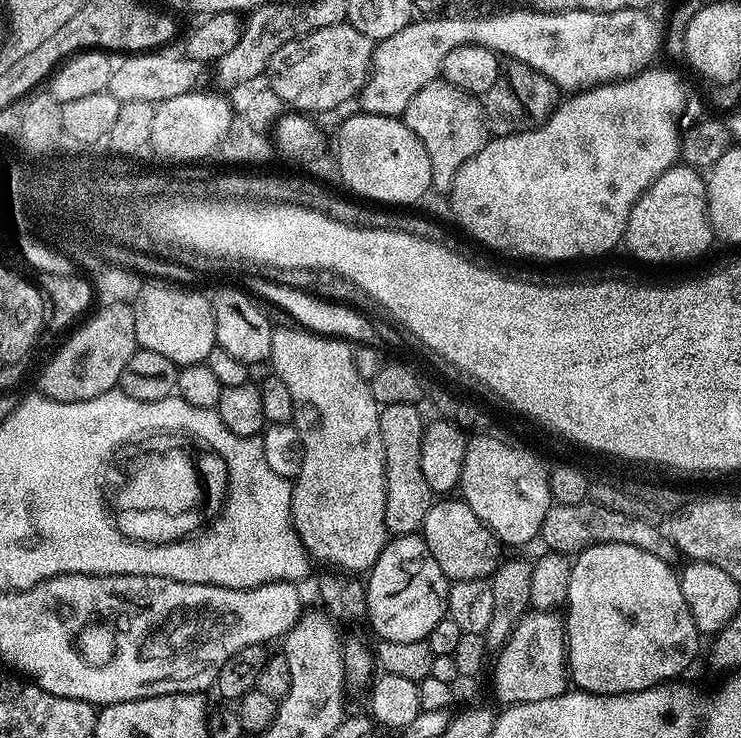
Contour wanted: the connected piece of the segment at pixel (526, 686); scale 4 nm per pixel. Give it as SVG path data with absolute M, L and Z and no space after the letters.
M529 611L516 623L503 648L495 653L492 688L501 705L542 702L542 698L554 698L569 691L568 636L564 633L564 620L558 617L556 612Z

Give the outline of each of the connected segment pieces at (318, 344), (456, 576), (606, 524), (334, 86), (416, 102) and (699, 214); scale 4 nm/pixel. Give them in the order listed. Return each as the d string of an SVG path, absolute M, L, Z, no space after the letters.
M291 326L292 328L277 327L272 334L270 342L270 365L271 371L282 382L286 382L290 389L290 398L294 398L293 421L300 435L300 445L302 446L302 470L298 470L295 481L292 485L292 528L296 531L296 537L300 540L300 545L304 547L305 553L313 561L320 564L329 564L329 569L339 570L344 574L367 573L382 554L382 550L388 545L390 533L386 526L386 462L384 461L384 451L382 450L382 430L380 429L380 410L381 405L377 404L372 386L369 381L358 374L354 366L353 345L346 340L336 339L333 336L322 336L316 332L309 331L307 328Z
M437 499L435 503L433 503L432 509L426 514L422 535L426 546L430 550L430 554L434 554L434 562L438 562L438 566L442 566L442 574L446 574L449 581L488 580L492 573L495 572L496 567L502 563L502 555L500 556L502 545L500 541L497 540L495 534L480 521L478 514L474 514L474 510L470 510L470 506L465 504L463 499Z
M591 502L574 506L553 503L552 509L542 522L538 540L539 543L544 543L543 547L550 552L579 554L595 544L625 544L638 546L638 550L646 550L646 554L654 554L663 560L675 561L678 556L676 545L665 533L663 536L654 525L652 520L630 518L630 514L618 514L618 510L606 510Z
M347 22L326 26L322 30L312 32L297 40L286 42L284 46L268 63L267 71L272 74L270 87L286 101L289 109L297 108L300 112L332 112L335 108L343 106L347 100L355 101L364 84L368 80L368 74L372 71L372 49L374 41L366 38L354 26Z
M443 78L432 80L414 98L410 98L410 106L406 106L403 122L426 146L426 154L430 154L432 167L432 186L438 193L451 193L452 183L458 170L474 154L480 152L481 146L486 143L486 117L484 105L477 97L466 90L446 82Z
M680 162L673 166L670 170L666 170L666 174L662 174L657 178L647 190L640 195L638 202L634 202L634 206L630 210L630 218L626 222L626 230L624 231L623 247L628 247L628 252L636 260L641 260L644 264L668 264L671 260L696 260L714 241L714 233L710 222L708 221L708 185L705 177L701 175L695 168L689 167L687 164Z

